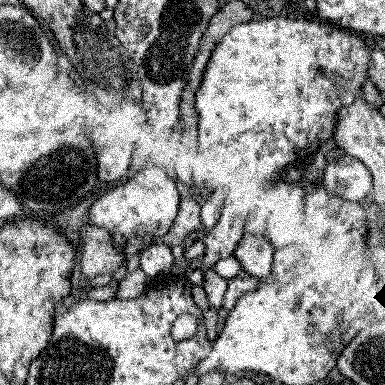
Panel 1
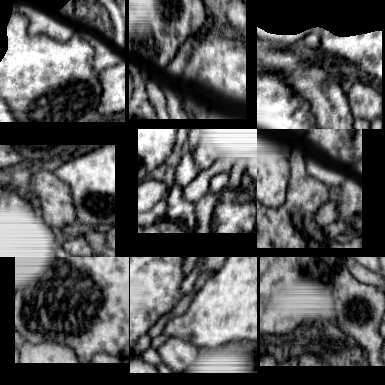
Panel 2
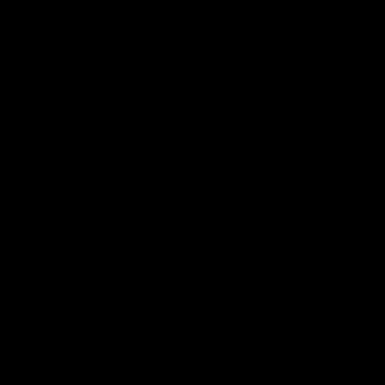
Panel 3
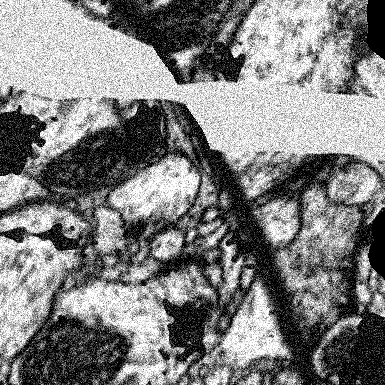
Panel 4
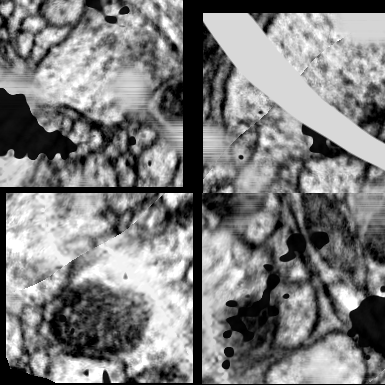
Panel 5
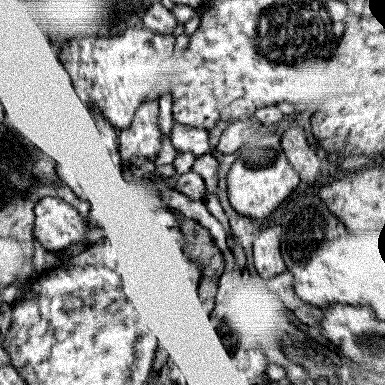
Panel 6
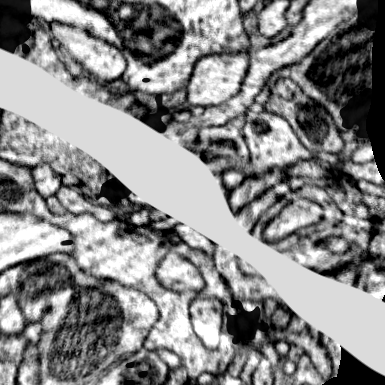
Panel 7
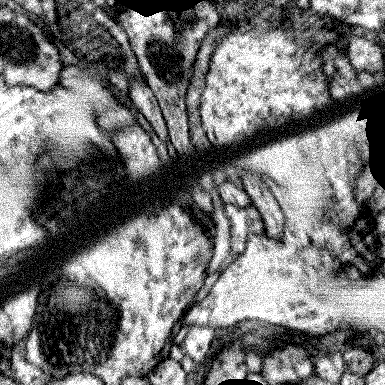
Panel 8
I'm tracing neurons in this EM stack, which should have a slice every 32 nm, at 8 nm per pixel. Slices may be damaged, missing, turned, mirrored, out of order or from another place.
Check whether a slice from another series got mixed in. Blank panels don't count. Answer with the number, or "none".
7

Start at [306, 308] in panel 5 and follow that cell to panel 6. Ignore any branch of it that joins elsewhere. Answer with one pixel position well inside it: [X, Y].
[265, 251]

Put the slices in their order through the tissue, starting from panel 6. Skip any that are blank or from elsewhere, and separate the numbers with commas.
6, 2, 8, 4, 1, 5

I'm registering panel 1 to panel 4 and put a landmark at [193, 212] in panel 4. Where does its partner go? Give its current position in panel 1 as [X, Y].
[176, 230]

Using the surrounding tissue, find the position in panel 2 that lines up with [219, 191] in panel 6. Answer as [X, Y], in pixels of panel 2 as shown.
[182, 139]

